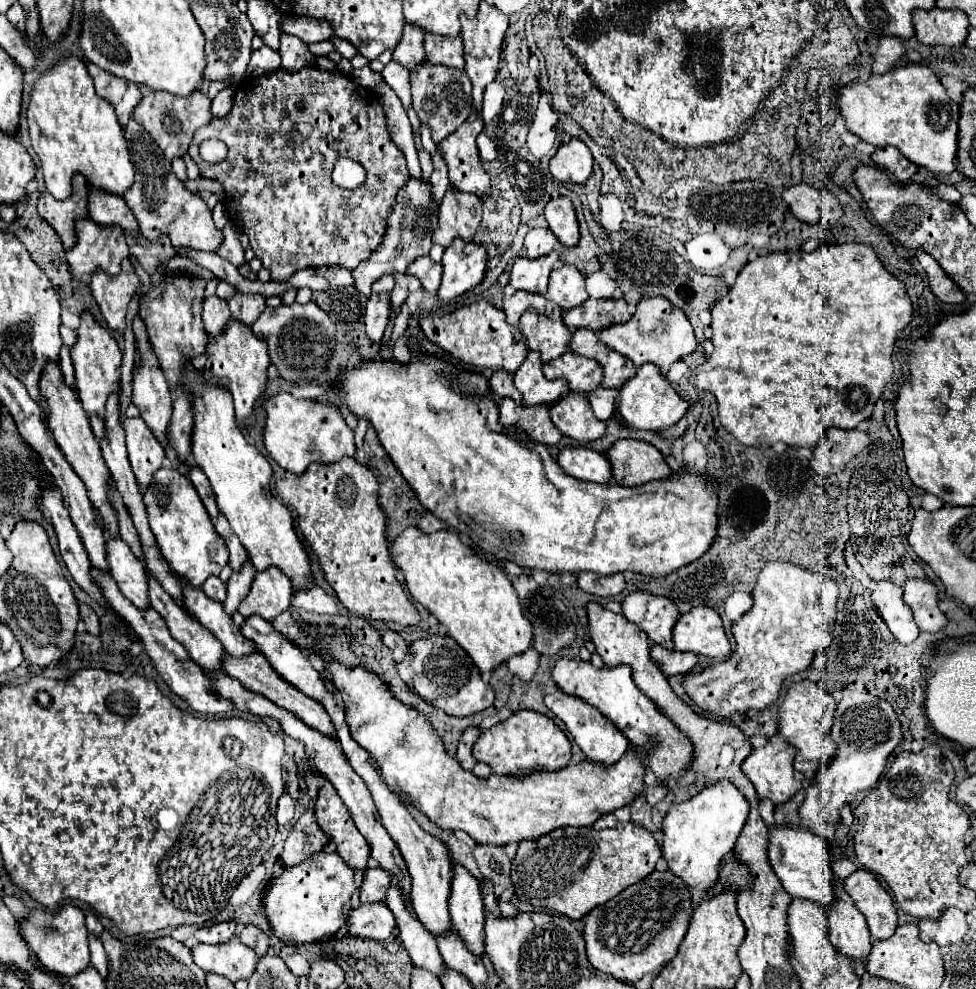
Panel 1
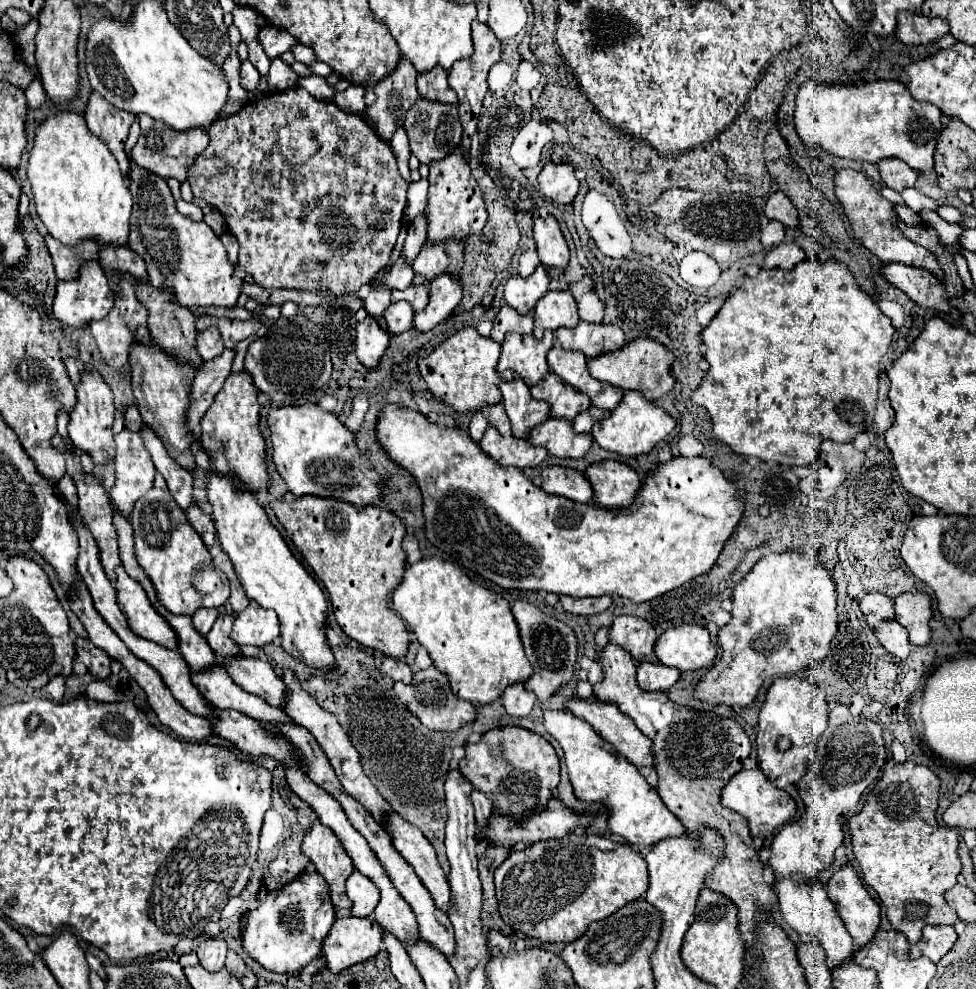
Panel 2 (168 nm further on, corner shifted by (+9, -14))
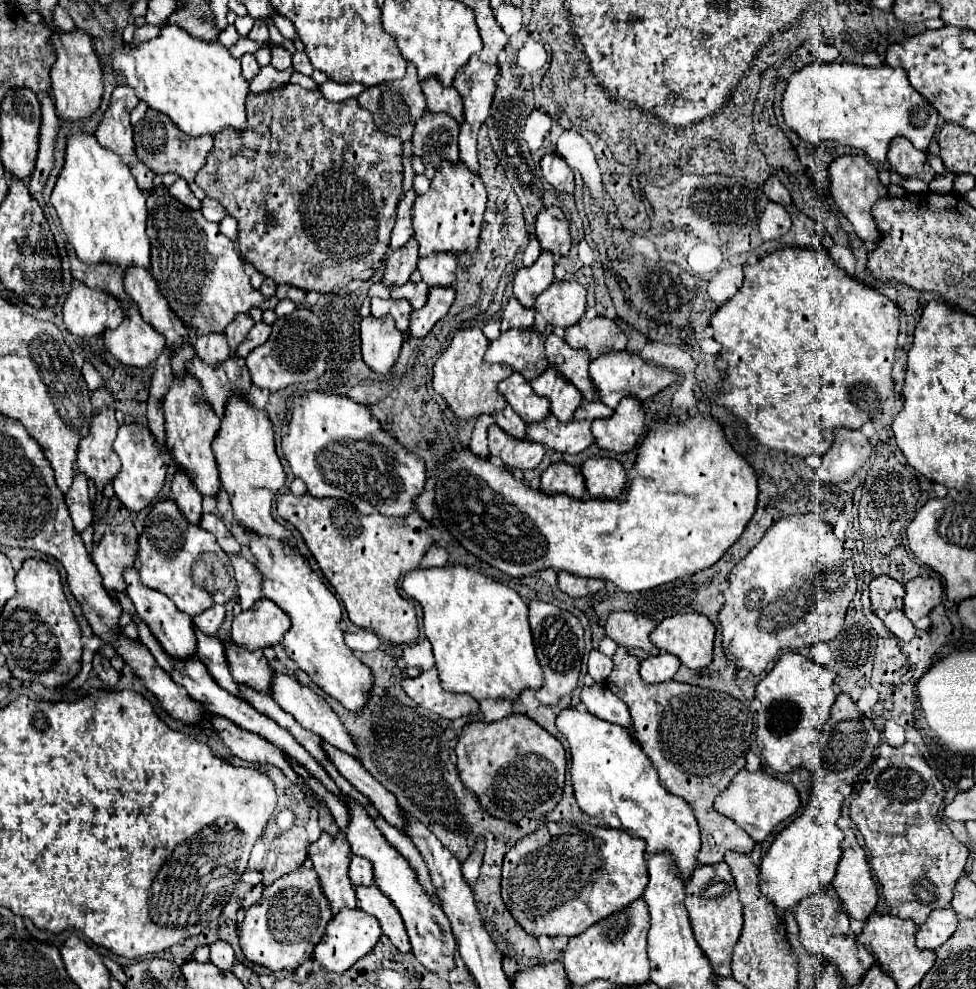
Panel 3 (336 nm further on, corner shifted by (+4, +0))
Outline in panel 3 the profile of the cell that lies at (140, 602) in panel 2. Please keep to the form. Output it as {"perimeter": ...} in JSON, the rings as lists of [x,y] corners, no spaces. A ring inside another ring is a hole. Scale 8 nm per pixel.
{"perimeter":[[[135,568],[125,570],[125,582],[127,582],[127,596],[131,598],[139,618],[149,626],[149,630],[153,632],[153,636],[157,638],[161,648],[169,656],[175,656],[177,660],[185,660],[187,656],[193,658],[197,652],[197,640],[195,640],[195,626],[193,626],[193,620],[189,618],[189,614],[181,614],[177,610],[177,606],[173,606],[173,602],[169,602],[169,598],[153,592],[151,588],[145,588],[139,582],[139,574]]]}

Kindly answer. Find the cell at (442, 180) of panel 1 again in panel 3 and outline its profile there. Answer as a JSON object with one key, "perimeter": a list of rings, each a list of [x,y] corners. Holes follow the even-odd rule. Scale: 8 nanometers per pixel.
{"perimeter":[[[411,238],[403,248],[389,252],[385,260],[385,272],[383,272],[383,284],[387,288],[401,286],[409,282],[411,272],[417,268],[417,242]]]}

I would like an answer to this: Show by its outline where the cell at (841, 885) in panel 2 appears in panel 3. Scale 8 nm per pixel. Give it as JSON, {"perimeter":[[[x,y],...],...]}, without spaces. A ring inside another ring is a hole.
{"perimeter":[[[847,826],[847,828],[843,828],[843,834],[845,834],[845,838],[843,838],[843,842],[841,842],[843,854],[841,854],[841,862],[839,862],[839,866],[837,866],[837,874],[835,874],[835,878],[833,878],[833,886],[835,886],[835,890],[837,890],[837,896],[839,896],[841,902],[843,902],[845,910],[849,912],[849,916],[855,918],[855,920],[865,922],[865,920],[871,916],[871,912],[875,910],[879,894],[877,894],[877,886],[875,886],[875,882],[873,882],[873,878],[871,878],[871,870],[869,870],[869,864],[867,864],[865,850],[857,844],[855,832]]]}

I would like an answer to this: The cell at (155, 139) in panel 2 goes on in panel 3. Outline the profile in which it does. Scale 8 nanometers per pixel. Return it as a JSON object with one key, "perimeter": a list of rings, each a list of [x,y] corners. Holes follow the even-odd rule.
{"perimeter":[[[149,108],[147,114],[133,126],[133,138],[135,138],[135,152],[137,158],[153,170],[157,176],[163,176],[167,172],[179,174],[189,184],[195,180],[195,174],[205,166],[205,158],[213,148],[213,136],[201,136],[201,138],[189,138],[177,126],[161,112]]]}

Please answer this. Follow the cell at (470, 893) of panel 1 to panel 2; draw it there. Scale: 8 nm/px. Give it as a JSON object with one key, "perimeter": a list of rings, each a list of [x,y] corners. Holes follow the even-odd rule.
{"perimeter":[[[390,812],[390,816],[388,816],[388,830],[392,834],[394,848],[414,868],[414,872],[418,874],[422,884],[432,894],[434,904],[442,912],[448,912],[448,908],[452,906],[448,878],[446,878],[444,870],[440,868],[440,862],[438,862],[436,852],[434,852],[432,844],[428,842],[428,838],[416,826],[412,826],[404,818],[396,816],[396,812]]]}

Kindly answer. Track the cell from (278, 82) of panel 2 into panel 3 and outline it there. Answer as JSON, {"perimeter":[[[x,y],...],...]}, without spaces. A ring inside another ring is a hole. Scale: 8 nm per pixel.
{"perimeter":[[[281,46],[271,48],[271,66],[277,70],[287,70],[291,66],[291,52]]]}

